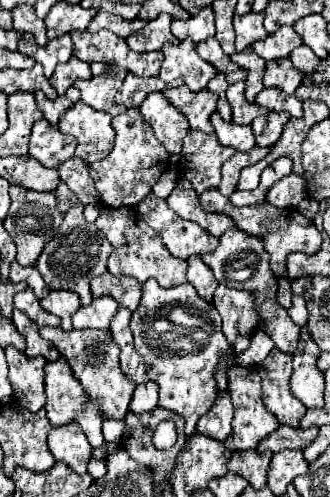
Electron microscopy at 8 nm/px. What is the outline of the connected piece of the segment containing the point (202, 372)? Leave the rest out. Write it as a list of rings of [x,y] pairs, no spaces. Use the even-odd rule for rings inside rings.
[[[150,278],[144,282],[142,290],[140,306],[132,314],[130,322],[134,344],[138,354],[144,358],[148,378],[160,386],[158,406],[182,416],[186,420],[186,438],[190,438],[196,432],[196,422],[218,398],[214,368],[218,368],[218,360],[226,356],[226,352],[232,352],[232,346],[226,344],[220,314],[214,304],[200,298],[188,282],[174,288],[160,288],[158,282]],[[182,338],[190,338],[192,348],[180,348]]]

